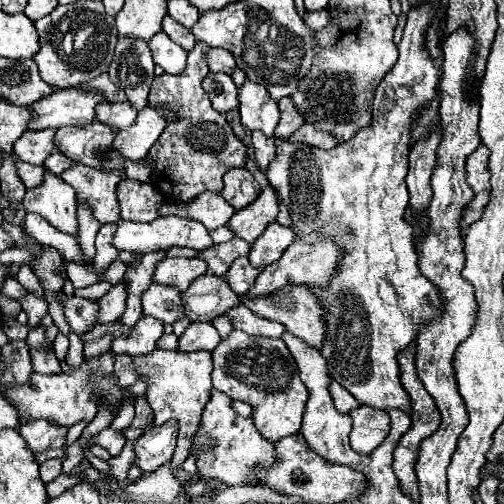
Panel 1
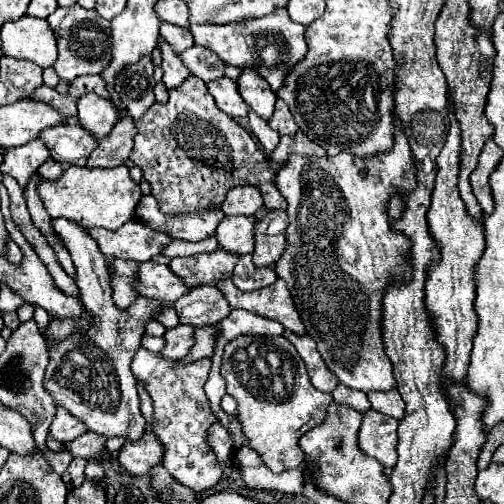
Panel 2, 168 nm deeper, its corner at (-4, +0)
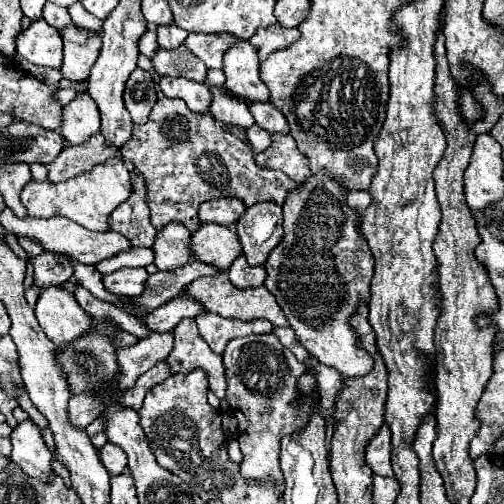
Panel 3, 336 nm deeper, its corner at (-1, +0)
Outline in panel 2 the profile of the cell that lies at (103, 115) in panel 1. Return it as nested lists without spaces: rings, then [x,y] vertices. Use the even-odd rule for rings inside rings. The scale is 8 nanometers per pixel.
[[[87,93],[77,103],[79,109],[79,123],[91,131],[97,139],[103,139],[109,135],[111,127],[121,119],[119,109],[109,99],[103,99],[95,93]]]

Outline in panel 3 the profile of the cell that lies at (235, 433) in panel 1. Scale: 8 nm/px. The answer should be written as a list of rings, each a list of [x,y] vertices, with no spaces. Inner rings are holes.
[[[204,313],[196,317],[198,329],[202,339],[208,343],[208,347],[222,355],[224,347],[234,337],[246,337],[246,335],[258,335],[258,333],[272,333],[272,323],[266,319],[254,319],[254,321],[236,321],[236,319],[224,319],[214,313]]]

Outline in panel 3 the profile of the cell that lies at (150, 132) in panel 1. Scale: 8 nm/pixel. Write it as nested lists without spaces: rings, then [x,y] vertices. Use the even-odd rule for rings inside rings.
[[[96,133],[82,145],[64,147],[64,151],[60,151],[60,155],[48,165],[48,181],[68,181],[80,173],[90,171],[94,165],[104,163],[110,157],[116,157],[116,153],[118,151],[114,147],[108,147],[104,143],[104,137]]]

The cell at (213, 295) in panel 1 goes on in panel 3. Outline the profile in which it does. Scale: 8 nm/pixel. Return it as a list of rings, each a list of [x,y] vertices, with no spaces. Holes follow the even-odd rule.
[[[180,295],[178,299],[172,299],[164,303],[162,307],[148,313],[148,317],[142,319],[142,323],[154,331],[154,333],[168,333],[172,331],[184,317],[198,317],[206,313],[200,303],[190,299],[188,295]]]

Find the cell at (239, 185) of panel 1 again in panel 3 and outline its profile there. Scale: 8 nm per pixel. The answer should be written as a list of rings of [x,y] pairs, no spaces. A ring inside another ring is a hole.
[[[240,199],[206,201],[198,207],[198,219],[204,223],[218,223],[224,227],[232,227],[244,213],[244,209],[246,205]]]

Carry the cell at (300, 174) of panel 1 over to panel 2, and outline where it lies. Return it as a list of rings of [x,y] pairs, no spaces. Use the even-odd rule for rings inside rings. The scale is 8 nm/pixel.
[[[395,113],[393,127],[393,147],[383,155],[373,155],[371,159],[355,159],[355,155],[351,157],[349,153],[339,153],[335,157],[289,155],[287,163],[283,163],[275,175],[275,185],[289,203],[289,227],[285,233],[287,249],[275,265],[275,273],[285,279],[289,291],[293,293],[307,333],[317,341],[317,349],[329,371],[345,387],[359,389],[363,393],[391,391],[397,387],[393,365],[383,347],[383,295],[389,285],[409,283],[413,271],[409,261],[411,241],[407,235],[393,229],[387,215],[389,199],[413,191],[417,183],[411,147]]]

